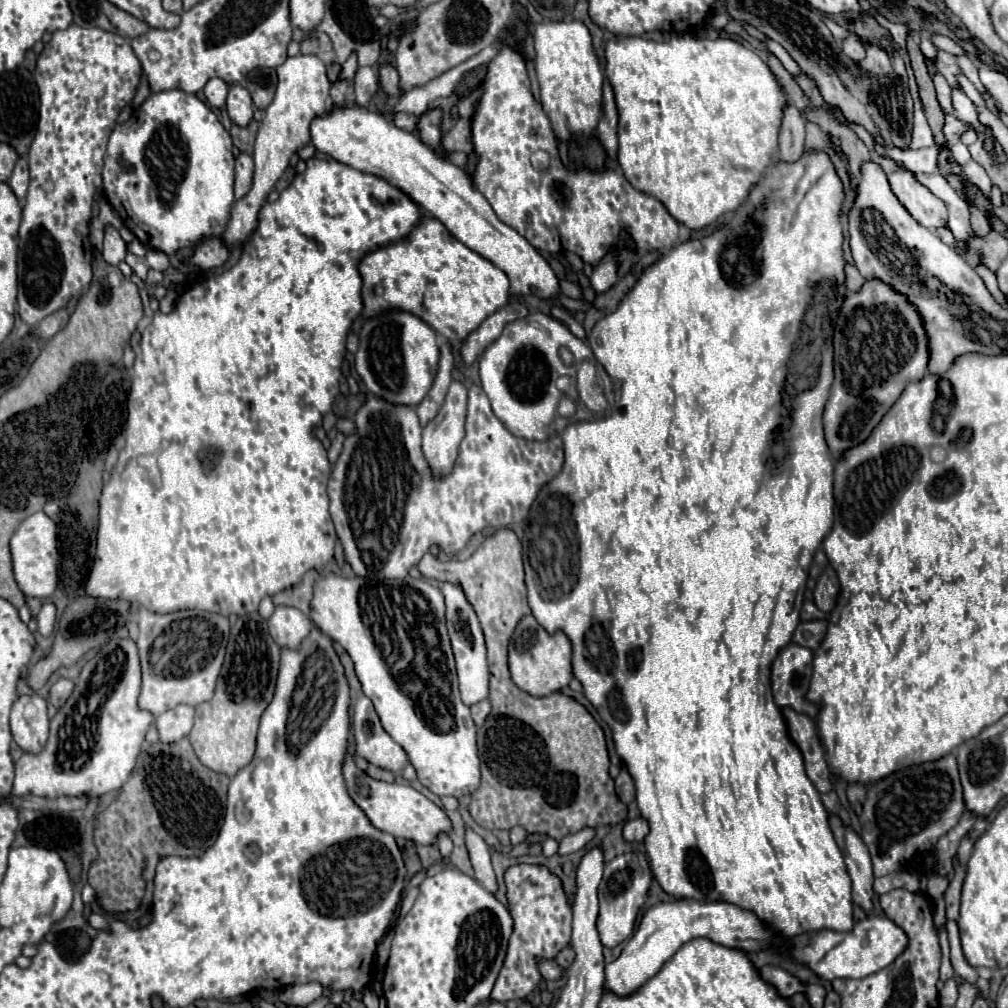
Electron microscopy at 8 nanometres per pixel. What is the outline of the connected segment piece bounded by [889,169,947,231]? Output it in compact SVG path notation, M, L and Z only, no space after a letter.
M897 169L889 175L889 185L899 203L923 227L935 231L947 225L947 207L927 187L919 185L909 171Z

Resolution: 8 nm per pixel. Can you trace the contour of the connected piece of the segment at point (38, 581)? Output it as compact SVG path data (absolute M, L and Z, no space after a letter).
M43 511L27 517L19 529L11 537L11 555L13 555L13 571L19 589L25 597L49 597L57 587L57 565L59 565L59 541L57 541L57 525Z

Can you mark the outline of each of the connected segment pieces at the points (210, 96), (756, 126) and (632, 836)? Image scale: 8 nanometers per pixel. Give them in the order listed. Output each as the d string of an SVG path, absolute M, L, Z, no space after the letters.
M211 79L207 81L207 85L203 87L203 93L209 101L209 105L217 107L217 109L223 109L225 107L225 99L227 99L227 83L223 79Z
M675 35L671 43L657 43L657 41L647 41L641 37L613 37L605 45L605 77L609 83L613 81L613 93L615 93L615 103L617 103L619 167L623 169L625 179L637 191L643 191L659 199L677 223L683 223L689 229L703 229L711 225L715 219L719 219L723 213L735 211L745 201L749 189L763 177L765 169L769 167L773 159L773 151L777 147L777 133L779 133L779 123L783 115L785 95L779 89L777 79L769 71L767 63L763 63L755 51L743 47L741 43L731 41L731 39L715 39L715 41L695 39L691 35Z
M643 817L629 819L625 823L623 833L625 833L625 841L629 841L629 843L643 843L645 835L649 833L649 825L647 825L647 821Z

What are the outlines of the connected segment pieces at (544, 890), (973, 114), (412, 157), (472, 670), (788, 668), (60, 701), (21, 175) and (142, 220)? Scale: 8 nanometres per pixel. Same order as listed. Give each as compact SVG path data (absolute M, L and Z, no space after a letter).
M519 863L503 875L507 887L507 903L513 917L513 933L509 937L507 955L489 1001L513 1001L525 999L541 983L539 959L555 959L561 949L571 941L571 905L563 891L561 879L543 865Z
M953 89L953 107L955 107L955 113L961 121L965 121L967 125L973 125L975 131L987 131L991 133L989 129L985 129L979 119L977 119L977 111L975 111L975 105L967 99L967 95L961 91L961 89Z
M353 103L343 107L335 105L325 115L315 117L311 123L311 143L319 153L331 155L339 163L353 169L383 177L391 185L403 189L423 211L429 211L433 217L443 221L443 225L447 225L447 229L463 241L463 245L475 249L479 255L487 257L501 271L505 271L513 293L533 293L543 299L557 297L559 281L537 249L515 229L497 219L491 205L479 193L465 169L437 155L421 143L417 135L395 127L381 113Z
M443 583L441 592L445 596L445 617L447 630L451 639L453 655L457 663L457 675L459 675L459 687L461 689L461 699L464 705L475 705L483 699L487 699L489 693L489 683L487 683L487 653L485 653L485 641L483 641L483 631L479 625L479 619L467 601L461 585L457 583Z
M789 643L771 667L771 689L779 707L791 707L797 713L815 718L819 706L805 699L809 691L809 679L813 669L813 651L795 643Z
M59 679L57 683L53 683L51 685L51 689L49 689L49 703L53 703L57 709L59 707L63 707L65 705L65 701L67 701L67 697L71 695L71 689L73 689L75 685L73 685L73 681L71 679Z
M19 157L17 165L13 169L13 175L9 177L9 185L15 191L19 203L25 203L25 193L29 187L29 165L27 165L27 157Z
M179 89L151 93L145 103L135 109L129 121L117 125L107 141L105 167L103 167L103 189L119 213L127 229L147 247L167 255L181 247L191 247L199 237L211 233L221 235L227 217L231 213L233 197L233 143L225 127L219 123L215 113L191 93Z

